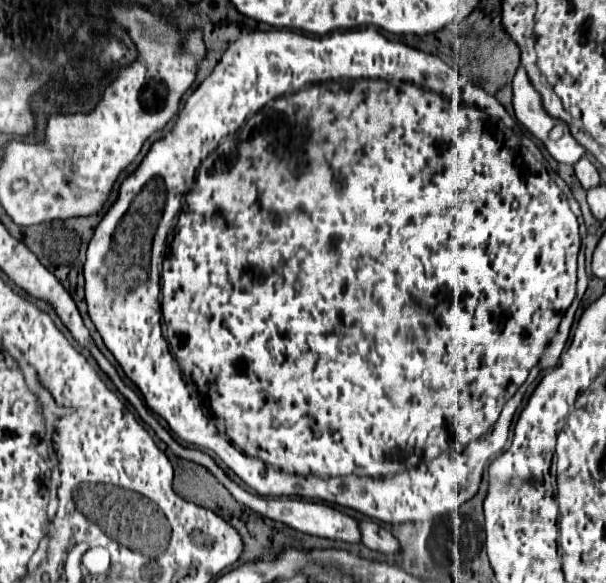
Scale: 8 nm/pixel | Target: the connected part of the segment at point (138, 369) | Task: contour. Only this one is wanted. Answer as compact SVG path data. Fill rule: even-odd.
M365 27L365 28L361 28L361 29L355 29L355 31L351 31L351 33L349 33L349 31L333 31L333 33L331 33L331 35L325 35L325 37L313 37L313 35L303 35L303 33L300 33L300 32L298 32L298 31L293 31L293 30L287 30L287 29L270 29L270 30L269 30L269 31L262 31L262 30L257 30L257 29L256 29L256 30L247 30L247 31L245 31L245 33L241 33L241 35L239 35L239 39L237 39L237 41L235 41L235 43L233 43L233 45L231 45L231 47L229 47L229 49L227 49L227 51L225 51L225 55L223 55L223 59L221 59L221 61L219 61L219 65L217 65L217 67L215 67L215 71L213 71L213 73L211 73L211 75L209 75L209 77L207 77L207 79L205 79L205 81L203 81L203 83L201 83L201 85L199 85L199 87L197 87L197 89L195 89L195 91L193 91L193 93L191 93L191 97L189 97L189 99L187 99L187 103L185 103L185 107L183 107L183 109L181 109L181 113L179 113L179 117L177 117L177 121L175 121L175 127L173 127L173 129L171 129L171 131L169 131L169 133L167 133L167 135L165 135L165 137L163 137L163 139L159 139L159 141L155 141L155 143L153 143L153 145L151 145L151 149L149 149L149 153L147 153L147 155L145 155L145 159L143 159L143 163L141 163L141 165L139 165L139 167L137 167L137 169L135 169L135 171L133 171L133 173L131 173L131 175L129 175L129 177L127 177L127 179L125 179L125 181L123 181L123 183L121 183L121 189L119 189L119 197L117 197L117 201L115 201L115 203L113 203L113 205L111 205L111 207L109 207L109 211L107 211L107 213L105 213L105 217L103 217L103 219L101 219L101 223L99 223L99 225L97 225L97 229L95 229L95 237L93 237L93 241L90 241L90 242L89 242L89 245L88 245L88 247L87 247L87 261L85 261L85 267L83 267L83 271L85 271L85 301L87 301L87 308L88 308L88 315L89 315L89 317L91 317L91 321L93 321L93 325L95 325L95 327L97 327L97 331L99 331L99 335L101 335L101 337L103 337L103 341L105 341L105 345L107 345L107 349L109 349L109 351L111 351L111 353L113 353L113 357L115 357L115 359L117 359L117 363L119 363L119 365L121 365L121 367L123 367L123 371L124 371L124 373L125 373L125 374L126 374L126 376L127 376L127 377L128 377L128 378L129 378L129 379L130 379L130 380L131 380L131 381L132 381L132 382L133 382L133 383L135 383L135 385L137 385L137 387L139 387L139 391L141 391L141 395L145 395L145 393L147 393L147 395L145 395L145 403L147 403L147 407L149 407L149 409L151 409L151 411L155 411L155 413L157 413L157 415L161 415L161 417L163 417L163 419L165 419L165 421L167 421L167 423L169 423L169 427L171 427L171 431L173 431L173 433L175 433L175 435L177 435L177 437L179 437L179 439L183 439L183 441L185 441L185 443L191 443L191 445L195 445L195 447L199 447L199 449L203 449L203 451L205 451L205 449L209 449L209 451L211 451L211 453L213 453L213 455L215 455L215 457L217 457L217 459L219 459L219 461L221 461L221 463L223 463L223 465L225 465L225 467L227 467L227 469L231 469L231 471L233 471L233 473L235 473L235 475L237 475L237 477L239 477L239 479L241 479L241 481L243 481L243 483L247 483L247 485L249 485L249 487L251 487L251 489L255 489L255 491L257 491L257 493L259 493L259 495L299 495L299 497L307 497L307 499L321 499L321 501L325 501L325 503L335 503L335 505L341 505L341 507L349 507L349 509L355 509L355 511L359 511L359 513L363 513L363 515L367 515L367 517L371 517L371 519L379 519L379 521L383 521L383 523L393 523L393 525L395 525L395 523L405 523L405 521L427 521L427 519L433 519L433 517L437 517L437 515L443 515L443 513L449 513L449 511L455 511L455 509L459 509L459 507L461 507L461 505L463 505L463 503L465 503L465 501L467 501L467 499L471 499L471 497L473 497L473 495L475 495L475 493L477 493L477 491L479 491L479 483L481 483L481 471L483 471L483 467L485 467L485 465L487 465L487 461L489 461L489 459L491 459L491 457L493 457L493 455L497 455L497 453L499 453L499 451L503 451L503 447L505 447L505 443L507 443L507 437L509 437L509 425L511 425L511 419L513 419L513 413L515 413L515 409L517 409L517 406L519 406L519 405L520 405L520 403L521 403L521 401L522 401L522 399L523 399L523 397L524 397L524 394L525 394L525 392L526 392L526 390L527 390L527 388L528 388L528 386L530 386L530 385L531 385L531 384L532 384L532 383L533 383L533 382L534 382L534 380L535 380L535 379L536 379L536 378L537 378L537 376L538 376L538 375L539 375L539 373L540 373L540 371L541 371L541 370L543 370L543 369L546 369L546 368L549 368L549 367L552 367L552 366L554 366L554 365L556 365L556 364L557 364L557 363L558 363L558 362L559 362L559 359L560 359L560 357L561 357L561 354L562 354L562 352L561 352L561 349L563 349L563 345L565 345L565 341L567 341L567 339L568 339L568 337L569 337L569 335L570 335L570 331L571 331L571 327L572 327L572 324L573 324L573 322L574 322L574 317L575 317L575 313L576 313L576 310L577 310L577 309L578 309L578 307L579 307L579 305L580 305L580 303L581 303L581 300L582 300L582 298L583 298L583 296L584 296L584 294L585 294L585 291L586 291L586 290L587 290L587 287L588 287L588 282L589 282L589 279L588 279L588 276L587 276L587 273L586 273L586 269L585 269L585 262L578 262L578 269L577 269L577 255L579 255L579 247L581 247L581 239L579 239L579 230L580 230L580 235L581 235L581 238L582 238L582 239L584 239L584 237L585 237L585 236L586 236L586 234L587 234L587 228L586 228L586 226L585 226L585 224L584 224L584 223L583 223L583 222L582 222L582 221L580 221L580 227L579 227L579 223L577 223L577 217L575 217L575 215L573 215L573 211L571 211L571 209L569 209L569 205L567 205L567 199L565 199L565 195L563 195L563 193L561 193L561 189L559 189L559 187L557 187L557 185L555 185L555 183L553 183L553 181L551 181L551 177L549 177L549 173L547 173L547 169L545 169L545 167L543 167L543 165L539 165L539 163L537 163L537 161L535 161L535 159L533 159L533 157L531 157L531 155L529 155L529 153L527 153L527 151L525 151L525 147L523 147L523 145L521 145L521 141L519 141L519 137L517 137L517 135L515 135L515 133L513 133L513 131L511 131L511 129L515 129L515 127L517 127L517 123L515 123L515 121L513 121L513 119L511 119L511 115L509 115L509 113L507 113L507 111L505 111L505 107L503 107L503 105L501 105L501 103L499 103L499 105L481 105L481 107L483 107L483 109L481 109L481 107L477 107L477 105L475 105L475 103L473 103L473 101L475 101L475 99L479 99L479 95L485 95L485 93L483 93L483 91L471 91L471 93L465 93L465 95L463 95L463 91L465 91L465 87L469 87L469 85L467 85L467 83L459 83L459 81L457 81L457 79L459 79L459 73L457 73L457 71L455 71L455 69L451 69L451 67L449 67L449 65L447 65L447 63L445 63L445 61L441 61L441 59L439 59L439 57L435 57L435 55L429 55L429 53L423 53L423 51L417 51L417 49L413 49L413 47L407 47L407 45L403 45L403 43L395 43L395 41L387 41L387 39L386 39L386 38L385 38L385 37L383 37L383 35L381 35L381 33L380 33L380 32L379 32L379 31L378 31L378 29L376 29L376 28L375 28L375 27ZM279 83L291 83L291 91L297 91L297 89L299 89L299 91L297 91L297 93L295 93L295 95L293 95L293 97L291 97L291 99L289 99L289 101L271 101L271 103L267 103L267 99L271 99L271 95L267 95L267 91L275 91L275 87L279 87ZM303 83L313 83L313 85L311 85L311 87L309 87L309 89L301 89L301 87L303 87ZM176 216L177 216L177 223L175 223L175 227L173 227L173 228L160 228L160 226L158 226L158 227L157 227L157 225L159 225L159 219L161 219L161 222L162 222L162 223L163 223L163 224L165 224L165 225L166 225L166 226L171 226L171 227L172 227L172 226L173 226L173 220L174 220L174 219L175 219L175 217L176 217Z

